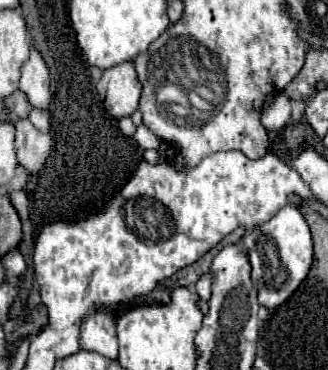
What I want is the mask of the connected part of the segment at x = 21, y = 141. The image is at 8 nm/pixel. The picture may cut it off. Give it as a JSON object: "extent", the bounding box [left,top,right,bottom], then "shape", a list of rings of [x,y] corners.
{"extent":[16,120,52,174],"shape":[[[20,120],[16,124],[16,158],[18,164],[28,172],[28,174],[38,174],[50,156],[52,150],[52,136],[38,132],[30,120]]]}

